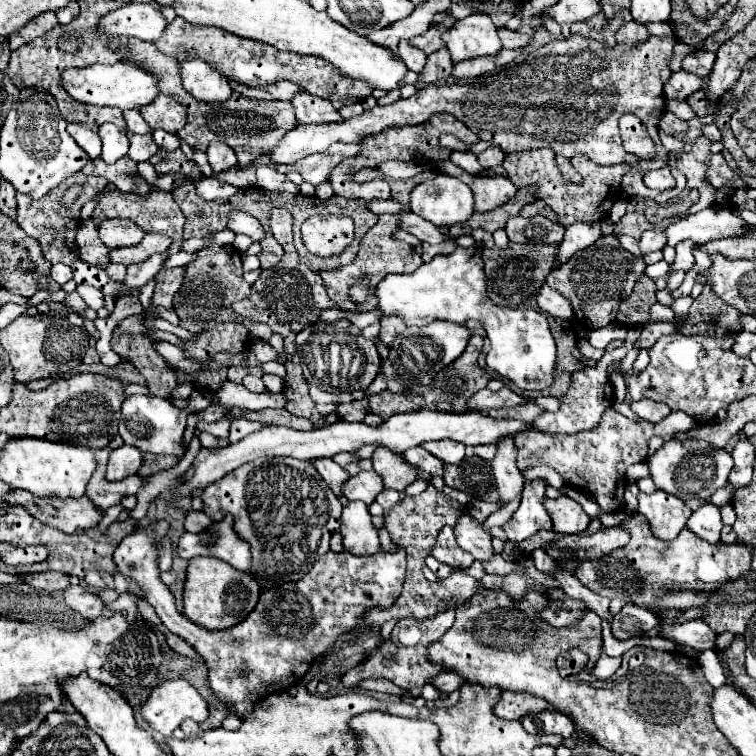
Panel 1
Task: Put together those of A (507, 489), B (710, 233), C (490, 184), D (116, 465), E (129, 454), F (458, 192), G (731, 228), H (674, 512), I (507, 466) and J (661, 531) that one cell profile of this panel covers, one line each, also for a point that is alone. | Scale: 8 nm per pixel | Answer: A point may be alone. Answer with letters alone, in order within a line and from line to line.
A I
B G
C
D E
F
H J

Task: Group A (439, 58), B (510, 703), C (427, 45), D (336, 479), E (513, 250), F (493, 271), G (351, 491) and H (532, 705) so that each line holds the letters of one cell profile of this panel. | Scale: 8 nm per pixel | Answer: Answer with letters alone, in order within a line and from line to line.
A
B H
C
D
E F
G

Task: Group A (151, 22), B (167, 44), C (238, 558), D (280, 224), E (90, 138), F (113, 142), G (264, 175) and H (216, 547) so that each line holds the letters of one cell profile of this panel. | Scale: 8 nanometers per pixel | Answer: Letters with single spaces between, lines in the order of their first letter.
A
B
C H
D
E
F
G

